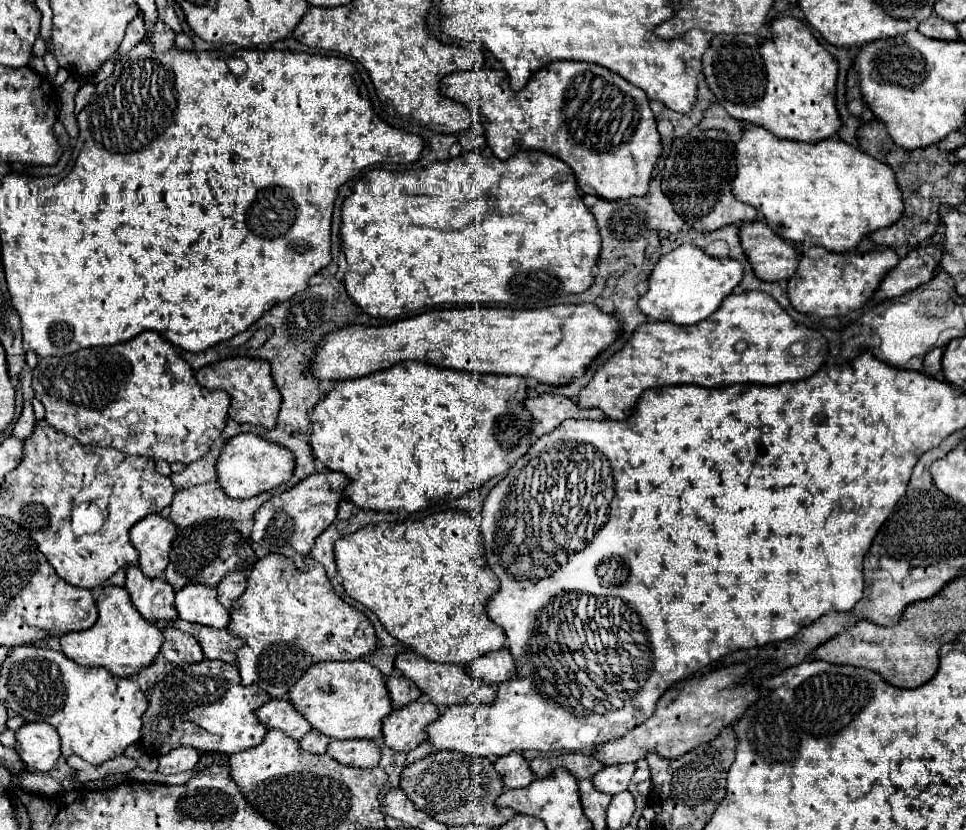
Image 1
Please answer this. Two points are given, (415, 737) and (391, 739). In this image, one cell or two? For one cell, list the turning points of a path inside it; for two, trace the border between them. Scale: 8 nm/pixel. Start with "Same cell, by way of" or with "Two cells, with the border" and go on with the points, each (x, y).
Same cell, by way of (403, 737)

